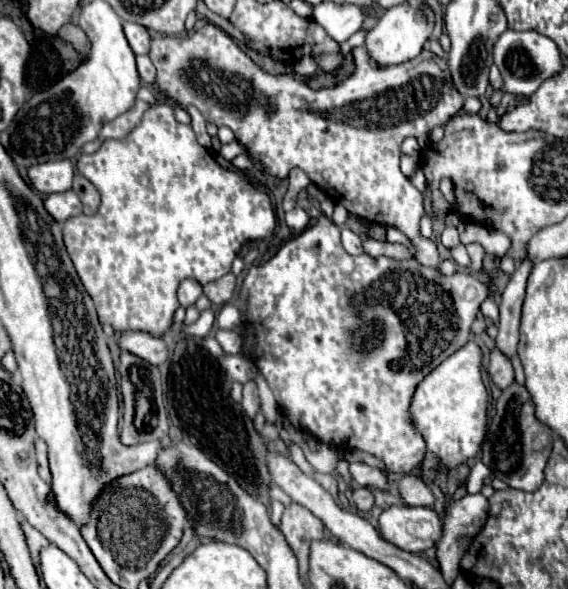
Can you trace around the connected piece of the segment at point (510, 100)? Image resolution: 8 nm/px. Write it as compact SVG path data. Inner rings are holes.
M504 94L504 96L502 96L502 102L500 102L500 104L498 104L498 108L496 108L496 114L498 114L498 118L502 118L506 112L510 112L510 110L514 110L514 108L522 106L522 104L528 104L528 98L526 98L526 96L518 96L518 94Z

